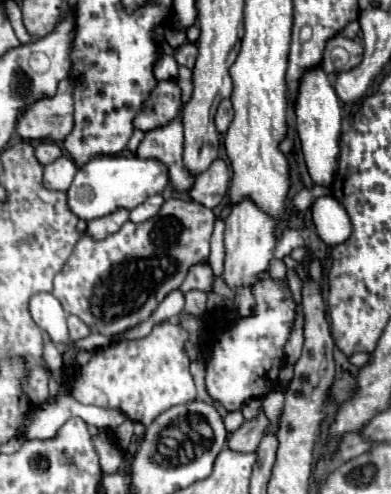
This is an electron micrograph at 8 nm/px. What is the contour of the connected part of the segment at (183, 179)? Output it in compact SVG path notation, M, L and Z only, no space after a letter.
M181 112L167 126L145 132L143 142L137 150L139 158L159 160L167 166L169 182L175 192L187 192L195 176L183 166L183 116Z

